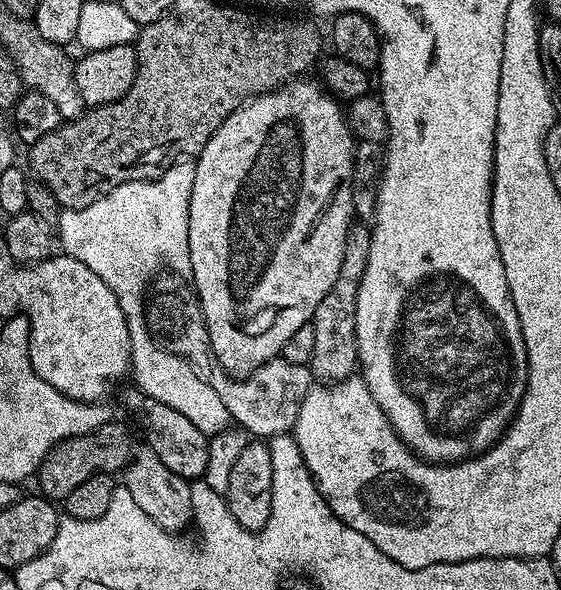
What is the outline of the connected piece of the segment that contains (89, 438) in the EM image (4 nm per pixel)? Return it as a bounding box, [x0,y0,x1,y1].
[37,421,133,503]

